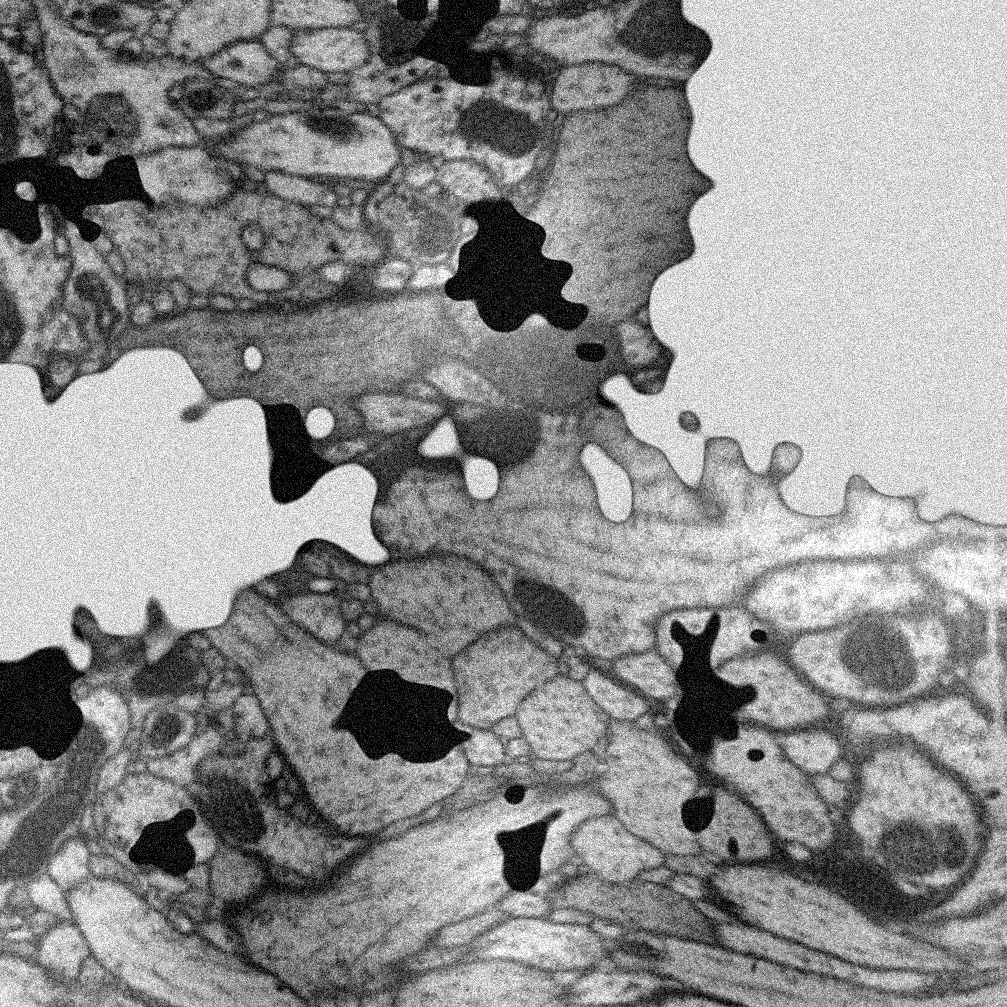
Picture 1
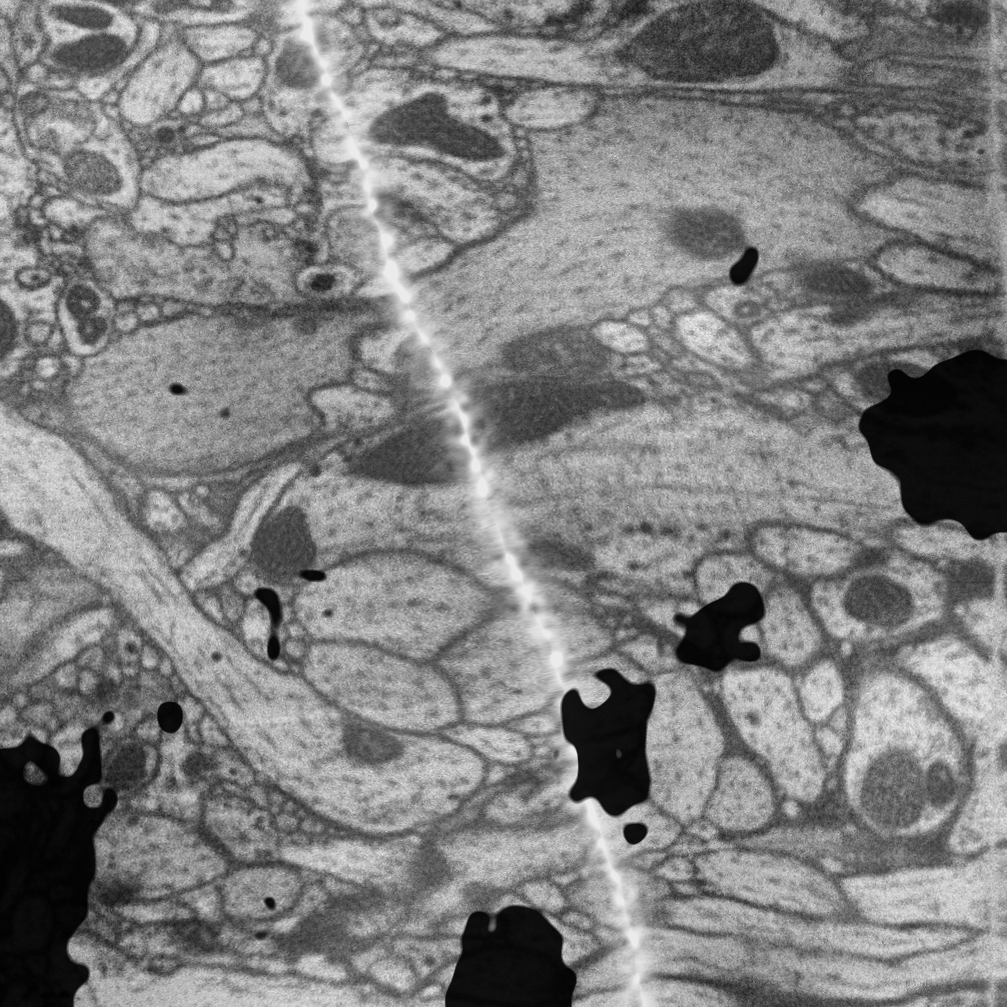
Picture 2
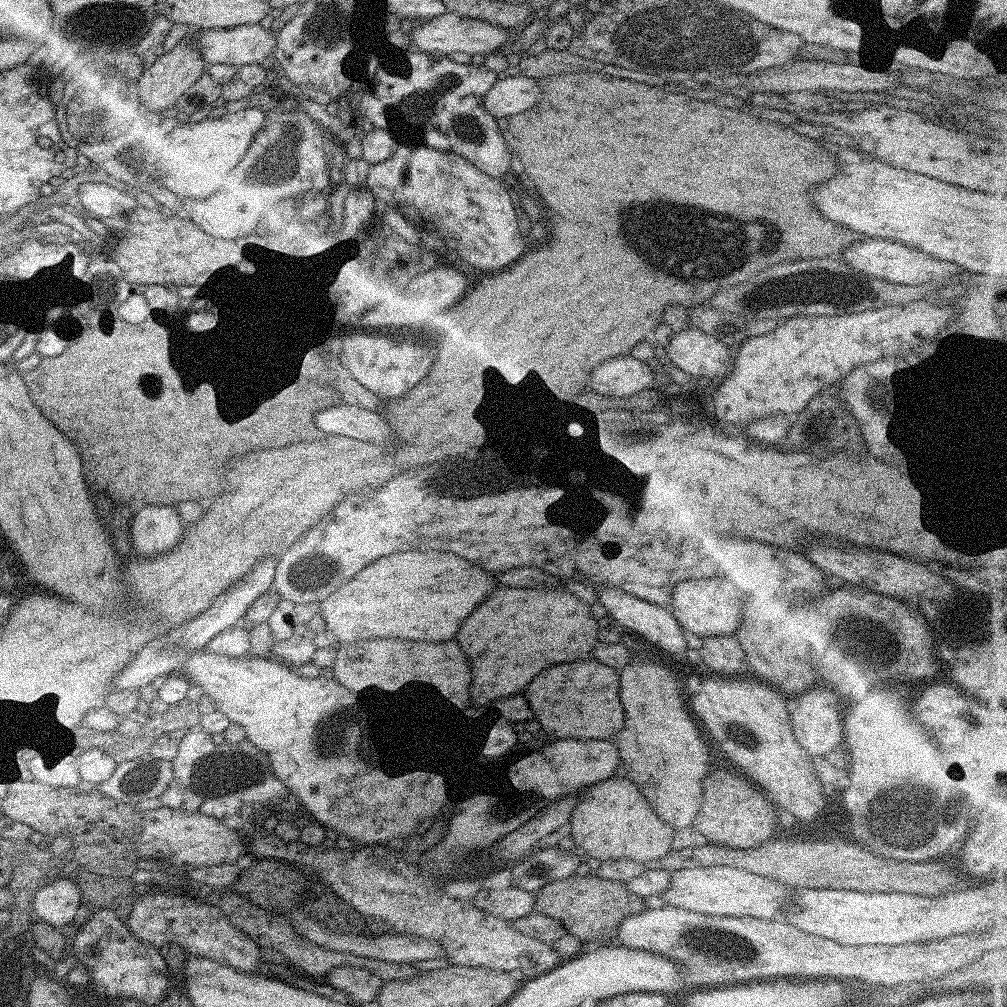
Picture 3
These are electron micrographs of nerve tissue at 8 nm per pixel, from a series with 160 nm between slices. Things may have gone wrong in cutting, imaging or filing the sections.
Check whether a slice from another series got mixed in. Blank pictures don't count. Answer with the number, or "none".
none

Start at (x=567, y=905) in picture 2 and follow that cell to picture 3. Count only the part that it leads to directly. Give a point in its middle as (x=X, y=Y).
(x=513, y=904)

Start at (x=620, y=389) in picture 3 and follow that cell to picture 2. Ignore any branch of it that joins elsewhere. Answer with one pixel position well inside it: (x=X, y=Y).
(x=620, y=337)

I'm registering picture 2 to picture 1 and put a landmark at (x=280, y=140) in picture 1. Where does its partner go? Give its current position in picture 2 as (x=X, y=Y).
(x=225, y=169)

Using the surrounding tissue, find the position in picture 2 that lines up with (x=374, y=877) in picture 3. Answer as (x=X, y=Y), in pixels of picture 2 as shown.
(x=394, y=860)

